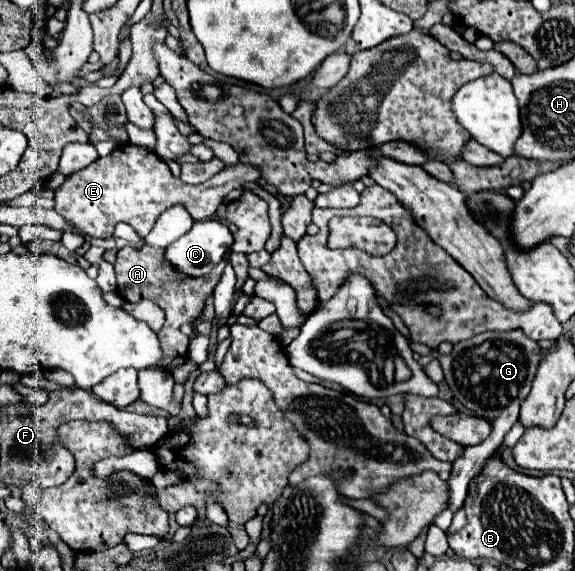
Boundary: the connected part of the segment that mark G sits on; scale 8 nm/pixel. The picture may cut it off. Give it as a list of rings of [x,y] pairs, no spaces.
[[[509,331],[509,333],[479,333],[471,339],[465,339],[461,343],[453,345],[453,351],[449,355],[439,355],[439,351],[431,351],[429,359],[437,359],[443,367],[445,381],[449,389],[453,391],[455,399],[465,405],[473,415],[483,417],[491,423],[491,435],[473,447],[465,447],[463,455],[453,461],[453,471],[449,477],[449,509],[445,509],[441,515],[435,517],[435,525],[443,531],[451,525],[453,513],[463,505],[469,489],[469,481],[485,467],[485,461],[489,455],[495,453],[495,449],[503,443],[503,437],[509,433],[509,429],[515,425],[519,417],[519,407],[523,399],[531,391],[533,377],[537,373],[537,367],[543,359],[543,351],[537,345],[537,341],[525,337],[521,331]]]

